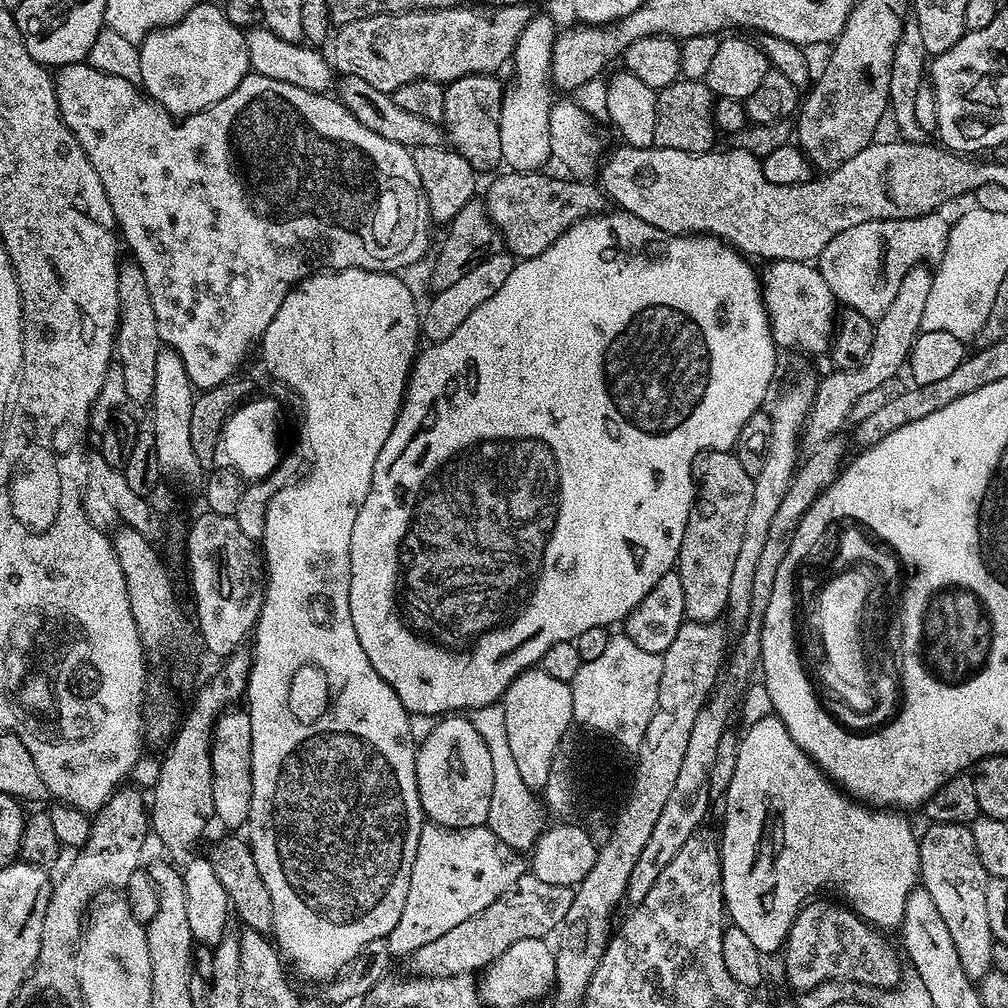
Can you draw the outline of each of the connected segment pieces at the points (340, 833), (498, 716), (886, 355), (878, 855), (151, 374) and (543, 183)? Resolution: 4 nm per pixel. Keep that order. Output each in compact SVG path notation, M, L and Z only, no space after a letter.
M361 268L314 272L286 294L282 306L278 306L278 314L274 314L274 322L266 326L262 337L265 366L272 371L274 379L293 388L304 403L304 436L308 439L309 450L316 453L312 456L308 473L306 468L299 479L278 490L278 494L270 500L270 506L266 506L266 530L262 541L266 583L262 610L251 641L252 669L246 693L246 711L252 735L252 793L246 839L252 848L258 874L262 874L262 882L266 882L270 906L274 906L271 935L281 957L285 961L292 960L293 966L306 979L322 982L339 976L368 942L387 938L390 930L398 926L402 906L406 906L406 890L410 890L410 870L414 870L418 838L426 823L416 781L418 740L412 737L412 724L408 721L411 720L410 713L404 709L391 686L376 673L374 666L370 666L370 658L366 658L366 652L358 642L358 630L354 630L354 622L350 622L350 534L354 531L354 518L358 518L358 510L362 510L362 502L366 502L366 494L370 494L374 462L378 454L382 454L382 446L386 446L390 430L394 430L394 422L404 405L408 376L422 344L422 316L418 308L416 312L416 300L411 290L400 278L391 272L371 272Z
M503 703L473 708L470 719L474 730L482 734L482 742L486 742L486 750L490 750L490 762L494 766L494 794L490 794L490 814L486 826L495 836L502 838L506 846L518 853L527 853L545 827L546 808L538 799L537 793L528 788L526 782L522 782L522 774L514 762L510 741L506 738L506 714Z
M918 263L902 278L902 286L898 286L898 294L894 294L894 302L886 306L886 314L874 324L874 346L870 346L870 354L856 368L845 372L833 370L825 375L811 393L812 405L808 407L808 417L802 425L802 440L805 445L815 446L826 442L841 431L844 423L849 423L854 402L862 398L870 390L882 386L882 382L897 379L896 372L905 367L911 354L912 344L920 332L922 310L926 307L926 294L930 294L930 282L933 269Z
M773 714L762 718L758 722L747 725L746 731L748 733L743 733L740 736L740 749L738 750L738 762L734 766L734 778L730 778L727 789L722 796L722 799L724 799L724 825L720 828L720 836L718 835L722 894L724 895L727 919L738 930L742 930L742 934L746 934L746 938L750 938L750 942L762 954L768 954L768 952L776 950L778 952L784 941L788 939L788 931L792 925L792 920L800 913L802 905L809 898L815 897L819 893L816 892L819 888L825 888L828 892L837 892L841 896L839 899L849 909L852 909L861 920L877 929L899 929L904 922L906 898L911 894L913 888L917 887L920 879L920 841L918 832L912 829L911 822L904 817L907 815L900 810L873 810L869 805L852 799L847 792L840 791L824 775L824 771L796 745L794 738L790 738L790 734L779 716Z
M134 262L121 263L118 267L118 302L120 323L116 326L114 360L120 366L126 384L129 405L151 405L154 394L155 366L161 350L158 334L158 318L154 318L154 302L150 302L150 290L140 267Z
M504 170L504 173L493 182L488 188L488 193L482 196L484 205L488 208L488 216L492 220L492 224L500 232L500 239L503 247L507 249L513 257L519 258L520 260L528 260L531 256L537 256L542 254L542 250L546 250L550 245L557 240L557 238L564 233L570 226L574 226L580 220L584 220L587 216L598 216L601 212L605 211L606 208L606 197L599 187L595 183L589 182L587 179L567 178L563 180L560 176L543 176L543 171L537 170L534 172L513 172L511 170Z

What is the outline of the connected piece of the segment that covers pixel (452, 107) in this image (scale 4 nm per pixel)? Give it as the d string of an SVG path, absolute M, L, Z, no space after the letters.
M470 74L452 80L444 89L442 127L447 143L480 174L502 161L500 102L504 98L505 85L496 79L492 74Z

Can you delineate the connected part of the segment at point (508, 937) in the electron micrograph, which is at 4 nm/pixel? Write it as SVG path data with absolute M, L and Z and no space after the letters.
M525 872L520 875L517 882L514 882L509 889L504 890L485 910L480 911L473 918L466 918L461 925L454 926L441 937L411 953L406 958L408 969L413 975L428 977L459 976L481 971L491 964L492 959L500 957L502 953L510 948L514 942L524 938L545 939L550 932L556 931L563 925L566 914L569 913L570 905L573 902L575 889L564 886L554 886L553 883L543 882L534 872Z

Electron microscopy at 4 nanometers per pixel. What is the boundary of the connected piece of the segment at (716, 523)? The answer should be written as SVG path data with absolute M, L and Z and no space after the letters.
M710 450L699 452L694 458L691 479L694 481L692 513L686 522L686 534L682 534L682 546L674 570L682 582L685 617L688 620L711 624L725 615L728 600L734 595L730 577L734 574L734 561L738 559L738 550L742 546L742 530L746 530L746 513L749 512L750 502L754 498L754 477L746 474L746 469L738 463L735 451Z

